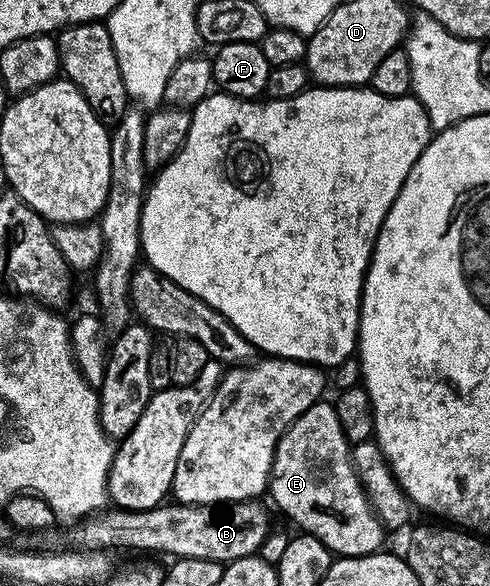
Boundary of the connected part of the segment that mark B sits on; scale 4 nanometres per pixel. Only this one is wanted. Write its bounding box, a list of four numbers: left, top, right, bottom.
[72,500,270,562]

